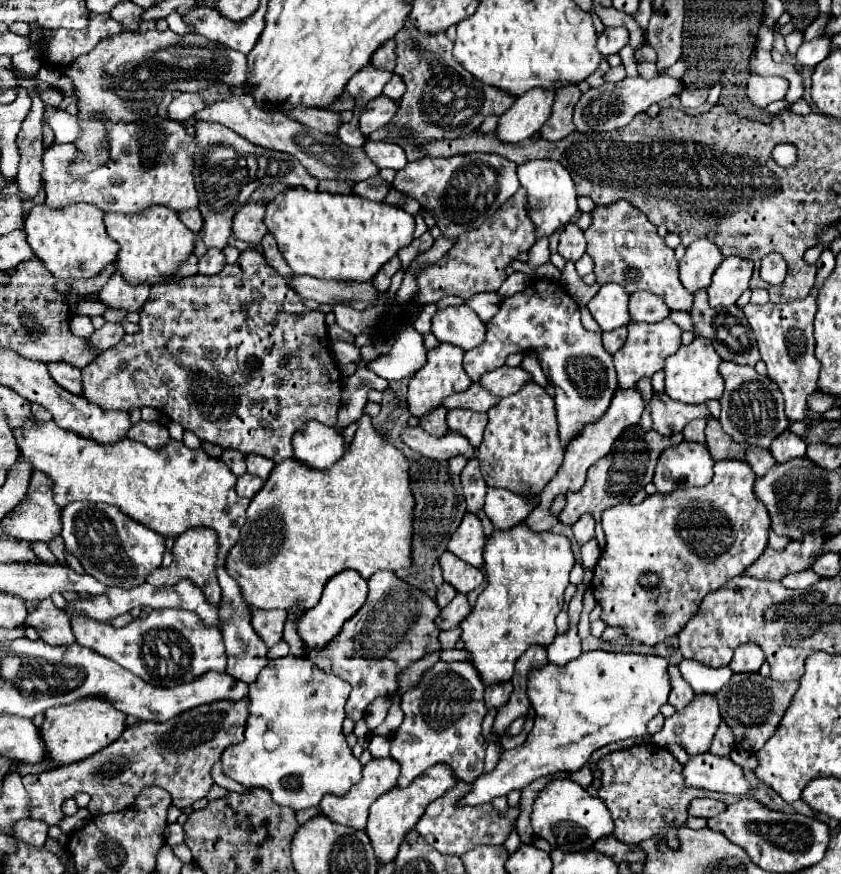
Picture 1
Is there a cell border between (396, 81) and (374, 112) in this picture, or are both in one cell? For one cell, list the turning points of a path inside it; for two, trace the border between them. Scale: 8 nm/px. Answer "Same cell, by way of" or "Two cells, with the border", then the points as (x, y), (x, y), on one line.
Two cells, with the border (383, 94), (389, 97), (389, 99), (395, 101), (395, 103), (398, 103)

